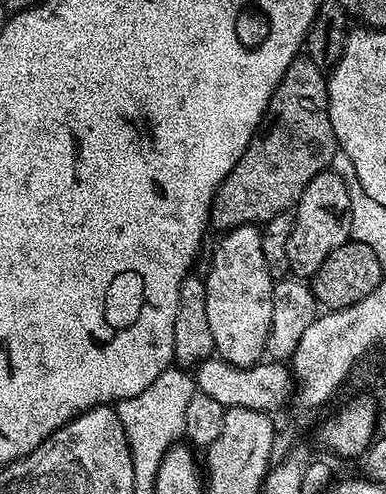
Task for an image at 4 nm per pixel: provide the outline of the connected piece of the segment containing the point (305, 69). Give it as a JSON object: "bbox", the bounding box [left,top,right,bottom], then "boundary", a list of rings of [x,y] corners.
{"bbox":[209,55,330,231],"boundary":[[[298,55],[274,87],[265,116],[248,147],[221,180],[209,211],[212,228],[228,231],[239,225],[264,223],[276,213],[292,210],[301,190],[318,172],[316,157],[330,141],[326,74],[309,56]]]}

